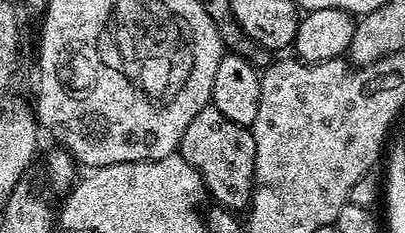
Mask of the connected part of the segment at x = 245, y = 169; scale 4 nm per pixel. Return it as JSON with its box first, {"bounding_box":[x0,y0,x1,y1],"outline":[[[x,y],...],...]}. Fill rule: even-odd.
{"bounding_box":[179,105,255,211],"outline":[[[206,105],[195,119],[191,119],[187,131],[179,146],[179,156],[187,159],[195,171],[199,171],[205,192],[216,204],[234,211],[249,208],[249,199],[253,196],[253,172],[255,171],[255,139],[246,126],[231,123],[223,111],[212,105]]]}

